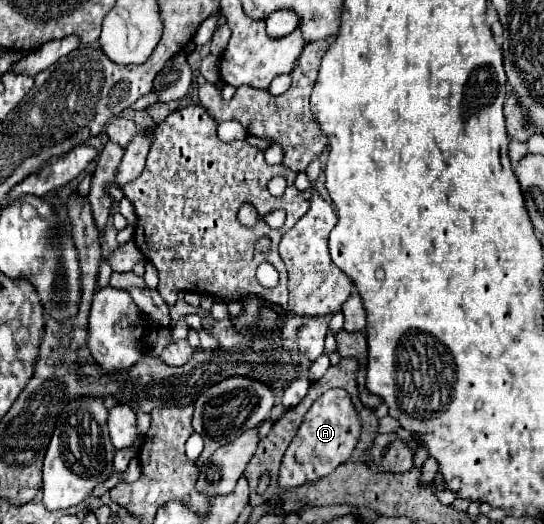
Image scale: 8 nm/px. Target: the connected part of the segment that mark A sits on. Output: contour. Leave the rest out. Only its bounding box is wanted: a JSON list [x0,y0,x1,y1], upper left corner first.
[277,389,361,491]

